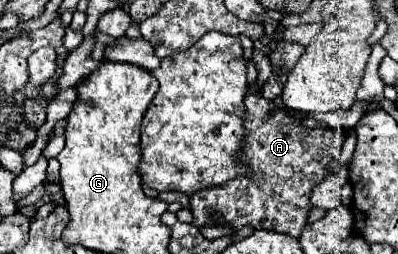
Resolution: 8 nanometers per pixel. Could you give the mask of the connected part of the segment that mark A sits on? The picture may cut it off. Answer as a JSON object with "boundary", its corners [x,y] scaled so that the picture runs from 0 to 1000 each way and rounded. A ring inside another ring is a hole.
{"boundary":[[[646,185],[631,240],[651,280],[651,343],[626,350],[616,382],[616,571],[606,626],[636,665],[636,697],[601,697],[560,736],[510,744],[480,768],[475,807],[485,839],[485,886],[515,894],[535,878],[535,846],[550,846],[555,886],[575,886],[585,909],[626,886],[636,902],[706,909],[731,933],[751,933],[771,886],[771,854],[786,823],[781,744],[822,697],[822,665],[862,579],[862,524],[847,508],[771,508],[756,469],[721,453],[706,421],[651,382],[661,319],[686,287],[681,240]]]}

